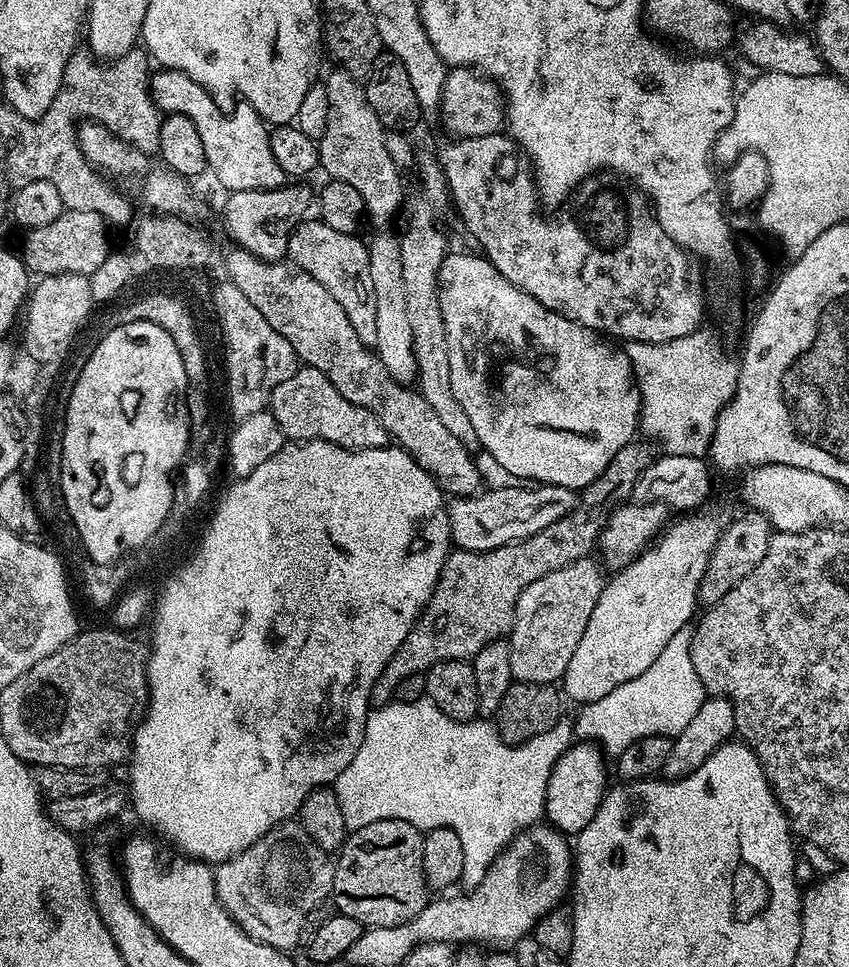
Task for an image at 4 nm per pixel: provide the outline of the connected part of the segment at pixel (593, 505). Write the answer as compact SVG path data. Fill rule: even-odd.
M634 442L627 444L607 464L606 470L583 489L579 506L558 522L546 526L546 529L530 538L485 552L449 551L444 557L440 577L428 605L416 619L410 634L406 634L402 646L394 650L382 674L378 674L372 687L371 703L376 706L389 703L395 697L392 695L400 680L407 676L427 673L429 668L443 660L471 661L478 650L482 650L482 646L491 640L507 637L512 631L517 600L522 590L538 578L581 560L589 553L587 551L591 544L593 547L602 530L601 520L606 514L604 510L610 504L615 505L633 495L637 480L649 462L650 455L646 449Z

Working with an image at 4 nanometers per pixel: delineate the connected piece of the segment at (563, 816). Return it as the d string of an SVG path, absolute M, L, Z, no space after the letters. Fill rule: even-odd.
M592 742L573 743L561 754L550 774L545 794L543 815L553 828L565 834L579 834L588 825L590 818L604 801L606 785L609 783L604 760L606 761L605 753Z

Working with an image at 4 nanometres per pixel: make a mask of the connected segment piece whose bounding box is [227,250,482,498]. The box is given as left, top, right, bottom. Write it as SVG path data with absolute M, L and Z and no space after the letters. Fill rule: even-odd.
M235 250L228 256L227 279L262 313L262 318L294 346L297 361L301 365L318 370L330 378L334 390L342 394L354 406L362 406L382 422L389 437L422 466L424 475L435 487L445 488L449 497L475 496L481 491L482 481L469 445L463 444L446 426L442 426L438 414L430 410L426 398L413 387L399 384L382 366L380 357L369 345L354 334L346 310L338 306L334 294L322 286L308 272L293 271L287 263L259 260L243 250Z

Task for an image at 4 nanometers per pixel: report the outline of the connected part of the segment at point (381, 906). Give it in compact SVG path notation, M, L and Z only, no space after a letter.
M379 820L349 831L334 860L330 897L335 911L354 918L365 929L393 928L410 922L430 900L422 866L423 845L421 829L405 820Z

